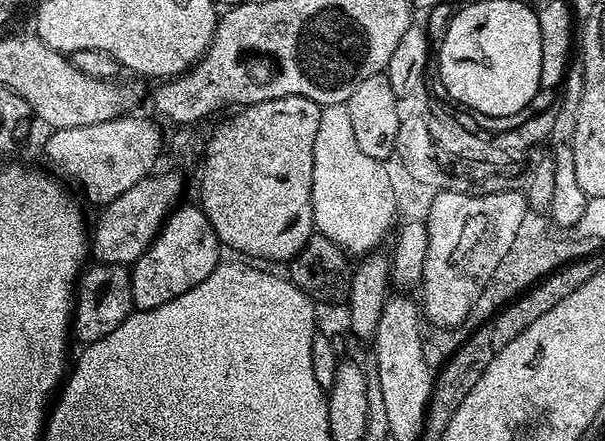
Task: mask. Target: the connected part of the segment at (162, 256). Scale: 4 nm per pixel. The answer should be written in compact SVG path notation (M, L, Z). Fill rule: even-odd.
M177 206L163 222L156 239L139 260L131 264L132 302L137 311L158 309L158 305L166 305L166 301L174 301L174 297L182 297L186 289L194 289L198 281L206 281L210 273L222 262L222 244L214 233L214 225L206 217L199 206Z

